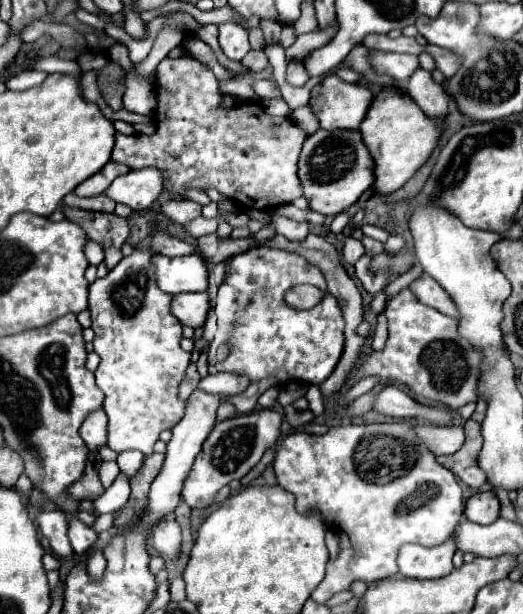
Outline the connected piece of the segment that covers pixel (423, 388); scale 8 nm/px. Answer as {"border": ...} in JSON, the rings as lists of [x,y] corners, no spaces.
{"border":[[[403,289],[387,303],[385,317],[389,319],[387,343],[381,351],[371,351],[359,359],[353,383],[365,377],[377,377],[383,387],[405,385],[421,403],[445,405],[451,411],[477,401],[483,353],[457,331],[457,319],[423,305],[411,289]]]}

